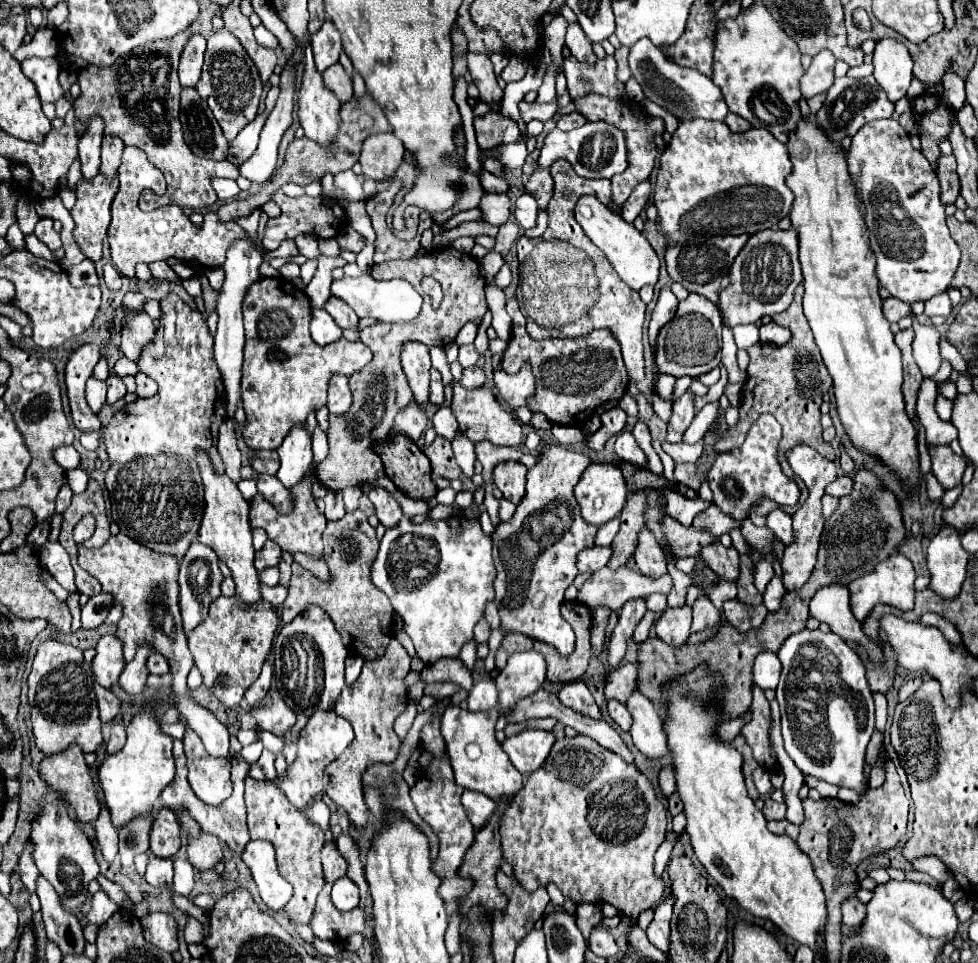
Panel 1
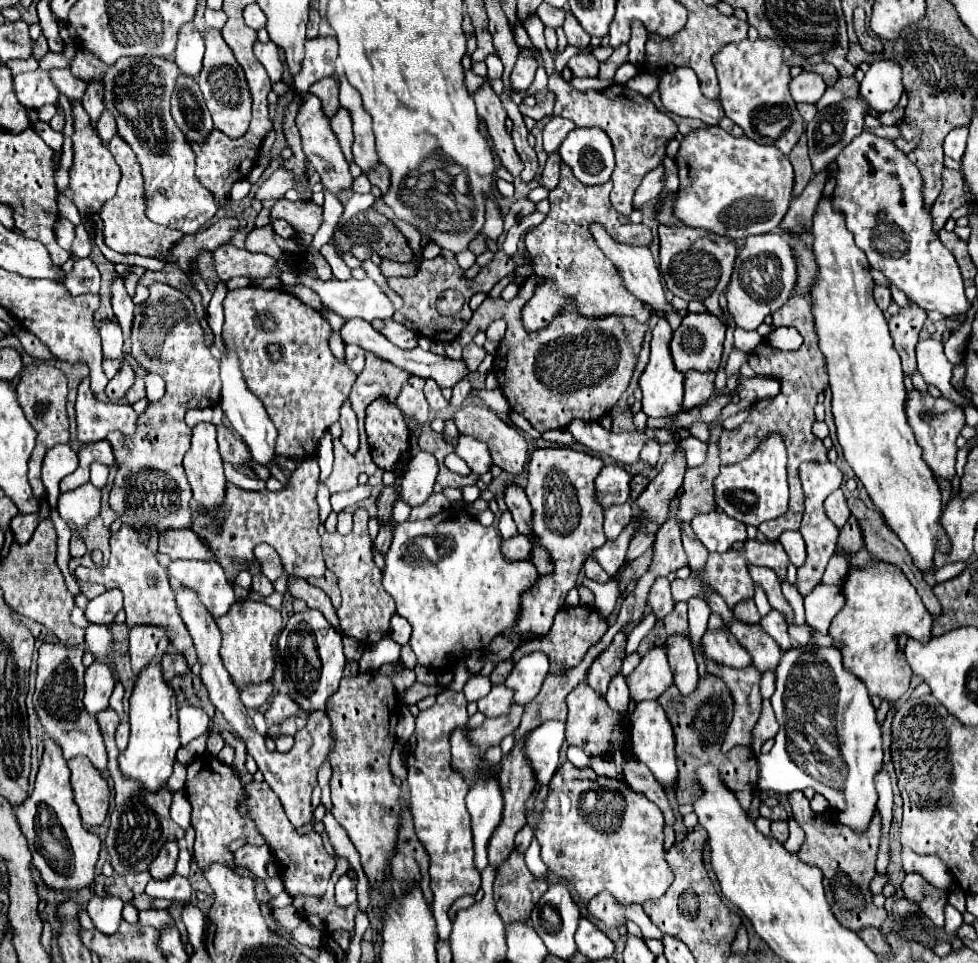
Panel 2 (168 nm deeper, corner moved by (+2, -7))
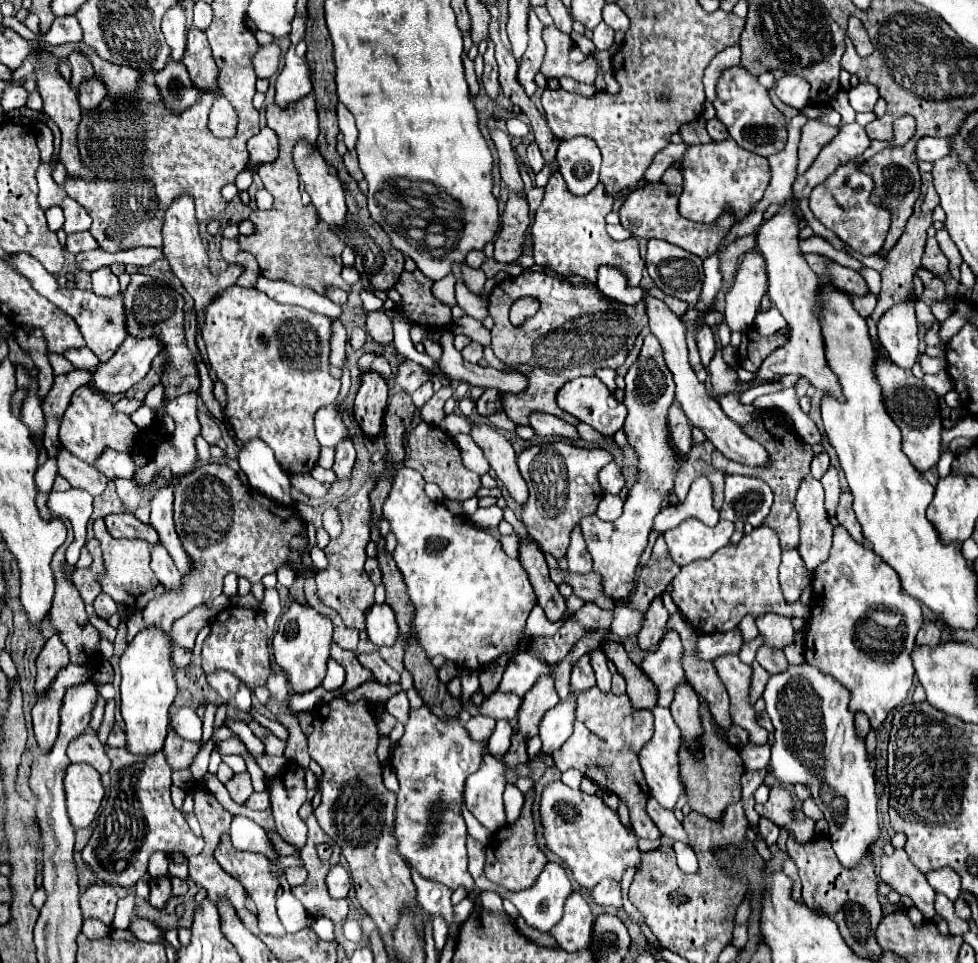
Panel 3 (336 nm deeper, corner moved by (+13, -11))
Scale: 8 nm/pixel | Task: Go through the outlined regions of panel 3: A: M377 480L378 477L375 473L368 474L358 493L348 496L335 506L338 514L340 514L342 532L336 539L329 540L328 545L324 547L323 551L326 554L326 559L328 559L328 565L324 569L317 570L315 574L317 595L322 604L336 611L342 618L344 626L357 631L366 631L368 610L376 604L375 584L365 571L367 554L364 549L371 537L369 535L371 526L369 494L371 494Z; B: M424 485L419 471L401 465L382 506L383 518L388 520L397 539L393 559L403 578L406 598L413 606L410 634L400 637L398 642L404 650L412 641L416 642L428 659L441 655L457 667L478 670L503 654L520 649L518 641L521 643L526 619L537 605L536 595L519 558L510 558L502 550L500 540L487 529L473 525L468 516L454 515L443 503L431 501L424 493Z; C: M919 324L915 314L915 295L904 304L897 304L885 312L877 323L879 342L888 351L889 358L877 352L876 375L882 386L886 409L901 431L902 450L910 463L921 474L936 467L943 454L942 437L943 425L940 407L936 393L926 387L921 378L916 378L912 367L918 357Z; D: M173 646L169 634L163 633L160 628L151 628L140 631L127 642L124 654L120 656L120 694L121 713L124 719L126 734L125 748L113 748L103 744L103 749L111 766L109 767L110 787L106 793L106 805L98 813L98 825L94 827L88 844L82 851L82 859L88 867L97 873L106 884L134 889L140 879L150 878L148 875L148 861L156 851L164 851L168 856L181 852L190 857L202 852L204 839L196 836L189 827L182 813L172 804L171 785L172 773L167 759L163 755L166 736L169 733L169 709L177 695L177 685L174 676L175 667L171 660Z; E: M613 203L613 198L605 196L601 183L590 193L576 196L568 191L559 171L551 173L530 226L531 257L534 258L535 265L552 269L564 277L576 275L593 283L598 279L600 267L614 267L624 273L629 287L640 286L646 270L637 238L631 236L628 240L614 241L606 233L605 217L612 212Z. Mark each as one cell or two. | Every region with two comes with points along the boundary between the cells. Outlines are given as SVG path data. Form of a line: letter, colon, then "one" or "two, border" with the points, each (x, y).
A: one
B: one
C: two, border (888, 359), (902, 369), (911, 370)
D: two, border (124, 748), (133, 756), (142, 755), (149, 757), (152, 754), (161, 753)
E: one

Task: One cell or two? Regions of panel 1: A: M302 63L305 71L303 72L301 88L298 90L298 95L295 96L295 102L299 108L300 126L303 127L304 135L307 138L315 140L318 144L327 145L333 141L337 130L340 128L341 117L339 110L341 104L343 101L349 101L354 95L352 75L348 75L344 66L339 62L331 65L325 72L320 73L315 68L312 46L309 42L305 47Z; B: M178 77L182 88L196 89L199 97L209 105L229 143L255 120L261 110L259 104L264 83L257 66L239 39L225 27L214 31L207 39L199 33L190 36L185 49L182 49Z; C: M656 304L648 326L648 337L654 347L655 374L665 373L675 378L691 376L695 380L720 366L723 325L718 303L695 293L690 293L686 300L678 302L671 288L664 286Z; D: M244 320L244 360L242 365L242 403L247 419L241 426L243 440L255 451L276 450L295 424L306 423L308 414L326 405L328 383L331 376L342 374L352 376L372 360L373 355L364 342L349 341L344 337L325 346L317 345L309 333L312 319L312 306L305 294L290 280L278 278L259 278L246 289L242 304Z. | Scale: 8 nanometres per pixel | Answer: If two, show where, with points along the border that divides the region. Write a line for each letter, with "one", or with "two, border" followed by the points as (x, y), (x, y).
A: two, border (322, 73), (324, 85), (342, 102)
B: two, border (206, 39), (200, 77), (196, 88)
C: two, border (678, 302), (674, 315), (656, 335), (654, 346)
D: one

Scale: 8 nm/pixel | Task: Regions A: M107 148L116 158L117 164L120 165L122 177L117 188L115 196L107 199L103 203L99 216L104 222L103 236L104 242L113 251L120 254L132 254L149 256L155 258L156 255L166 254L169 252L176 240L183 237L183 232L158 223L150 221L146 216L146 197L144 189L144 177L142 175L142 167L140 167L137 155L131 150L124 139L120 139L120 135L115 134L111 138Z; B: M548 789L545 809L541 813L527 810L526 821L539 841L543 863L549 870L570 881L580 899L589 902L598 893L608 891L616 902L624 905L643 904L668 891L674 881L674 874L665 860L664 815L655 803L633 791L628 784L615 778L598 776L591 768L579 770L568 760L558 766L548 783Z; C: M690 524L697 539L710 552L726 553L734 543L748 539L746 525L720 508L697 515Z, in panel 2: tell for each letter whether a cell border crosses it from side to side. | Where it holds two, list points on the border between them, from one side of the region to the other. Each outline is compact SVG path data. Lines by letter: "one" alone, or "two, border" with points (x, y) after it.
A: one
B: one
C: one

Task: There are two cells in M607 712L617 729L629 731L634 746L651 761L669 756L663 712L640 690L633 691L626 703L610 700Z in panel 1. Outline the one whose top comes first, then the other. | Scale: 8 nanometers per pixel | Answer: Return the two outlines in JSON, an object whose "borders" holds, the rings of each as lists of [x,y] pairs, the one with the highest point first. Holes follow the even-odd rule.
{"borders":[[[[640,690],[632,692],[626,700],[626,707],[632,716],[632,725],[628,731],[634,746],[651,761],[663,756],[667,758],[669,750],[661,708],[656,707],[656,703],[645,697]]],[[[610,700],[607,704],[607,712],[612,723],[617,724],[617,729],[627,732],[632,725],[632,716],[626,707],[626,703],[621,703],[618,700]]]]}

